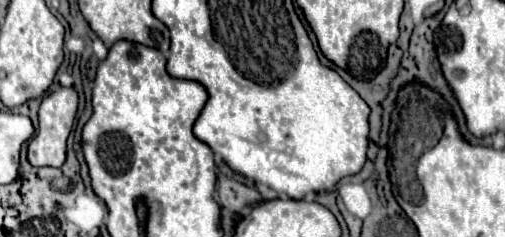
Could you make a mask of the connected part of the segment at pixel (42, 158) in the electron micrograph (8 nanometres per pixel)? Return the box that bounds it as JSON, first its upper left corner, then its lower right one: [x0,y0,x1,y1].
[29,88,77,168]

